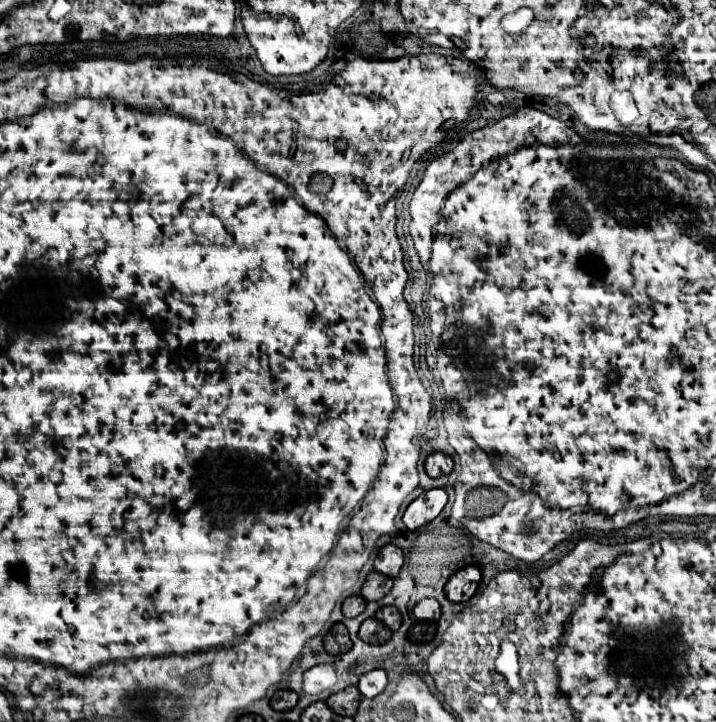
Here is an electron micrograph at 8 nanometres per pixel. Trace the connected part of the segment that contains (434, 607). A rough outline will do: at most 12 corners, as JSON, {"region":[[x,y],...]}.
{"region":[[434,598],[420,600],[414,616],[420,620],[438,620],[440,604]]}

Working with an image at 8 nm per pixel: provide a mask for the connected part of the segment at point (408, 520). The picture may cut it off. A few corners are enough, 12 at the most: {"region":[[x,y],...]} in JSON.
{"region":[[442,488],[420,494],[402,520],[408,530],[432,522],[446,506]]}

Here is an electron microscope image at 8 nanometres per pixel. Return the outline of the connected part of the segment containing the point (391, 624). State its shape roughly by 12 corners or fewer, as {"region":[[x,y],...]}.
{"region":[[380,608],[376,618],[390,630],[398,630],[402,624],[398,608]]}

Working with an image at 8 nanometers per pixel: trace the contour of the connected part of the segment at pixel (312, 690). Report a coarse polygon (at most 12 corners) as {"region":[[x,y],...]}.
{"region":[[332,664],[304,672],[304,694],[320,694],[336,684]]}

